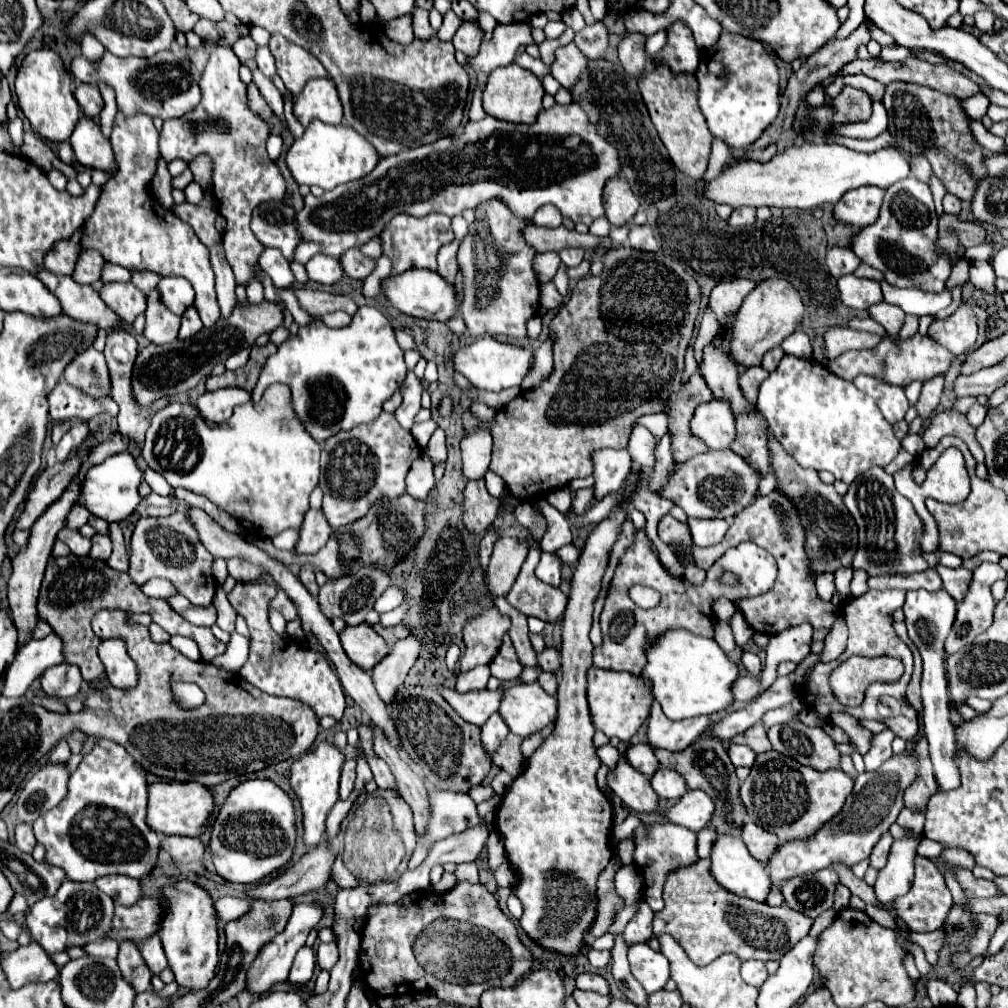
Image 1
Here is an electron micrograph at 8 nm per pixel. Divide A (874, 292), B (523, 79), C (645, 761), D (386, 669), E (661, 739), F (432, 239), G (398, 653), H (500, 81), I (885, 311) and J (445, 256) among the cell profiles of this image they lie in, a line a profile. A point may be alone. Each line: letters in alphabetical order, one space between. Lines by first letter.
A
B H
C
D G
E
F
I
J

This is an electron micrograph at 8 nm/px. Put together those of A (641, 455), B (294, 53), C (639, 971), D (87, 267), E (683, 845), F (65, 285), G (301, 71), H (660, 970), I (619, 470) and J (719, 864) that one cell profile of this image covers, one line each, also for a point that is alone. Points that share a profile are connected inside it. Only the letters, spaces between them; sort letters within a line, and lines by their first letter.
A
B G
C H
D
E
F
I
J

